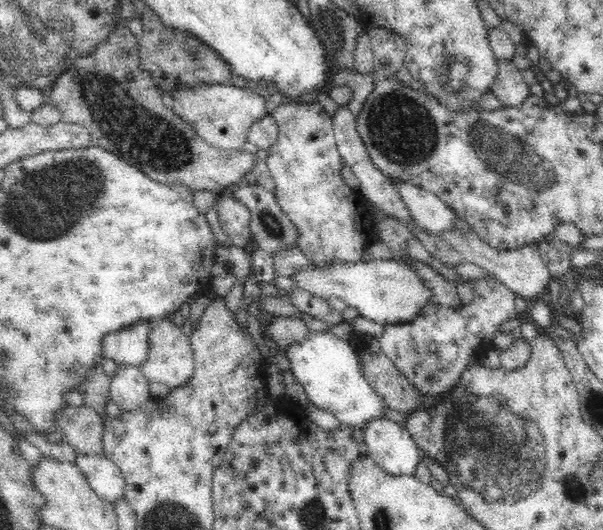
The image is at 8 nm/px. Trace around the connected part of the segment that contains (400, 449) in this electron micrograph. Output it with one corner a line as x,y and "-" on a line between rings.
376,420
364,428
367,454
392,476
412,475
419,460
418,446
405,425

